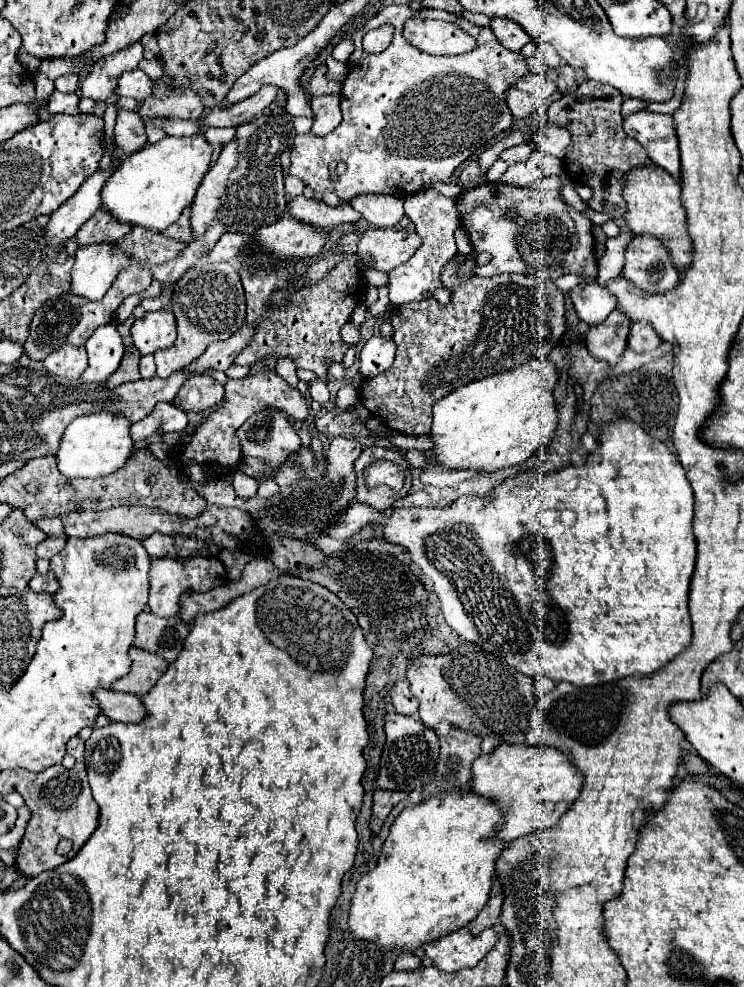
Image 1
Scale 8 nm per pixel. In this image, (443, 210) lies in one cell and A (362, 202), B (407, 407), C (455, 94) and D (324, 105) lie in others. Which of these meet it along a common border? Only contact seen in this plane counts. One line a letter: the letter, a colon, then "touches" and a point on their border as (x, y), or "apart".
A: touches (404, 206)
B: touches (444, 268)
C: touches (412, 194)
D: apart

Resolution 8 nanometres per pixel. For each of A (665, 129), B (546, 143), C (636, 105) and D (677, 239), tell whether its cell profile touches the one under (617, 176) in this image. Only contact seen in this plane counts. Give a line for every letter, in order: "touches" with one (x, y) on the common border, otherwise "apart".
A: touches (635, 140)
B: touches (569, 134)
C: touches (621, 108)
D: touches (625, 185)

